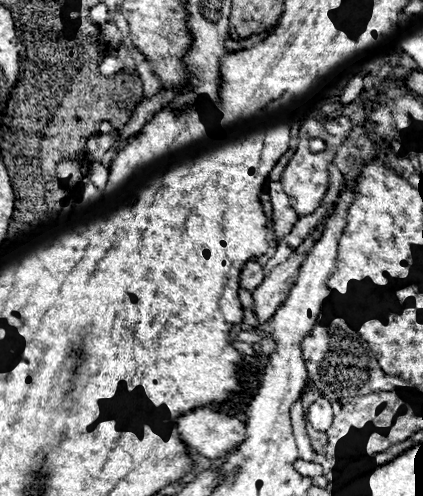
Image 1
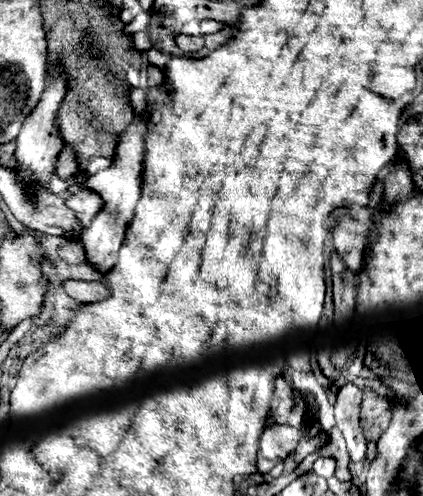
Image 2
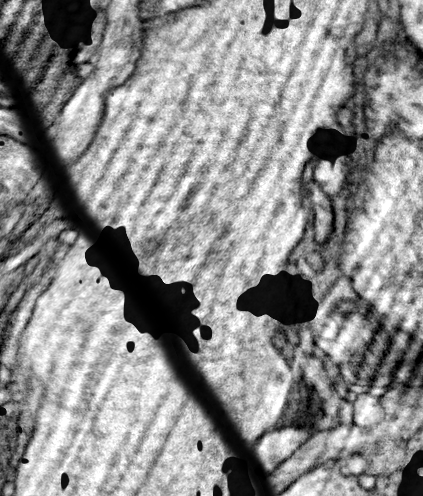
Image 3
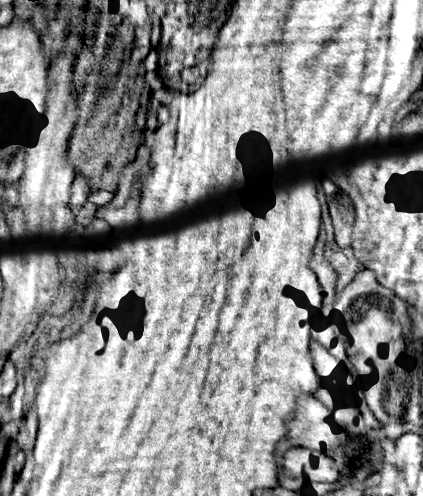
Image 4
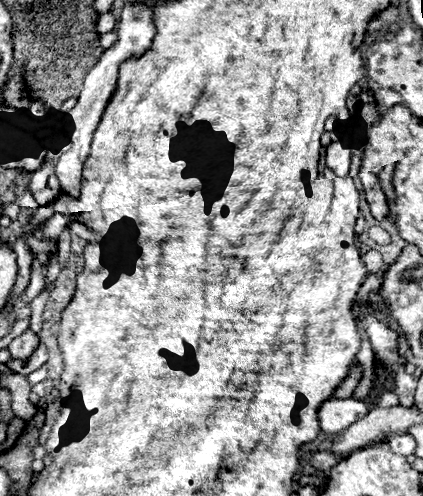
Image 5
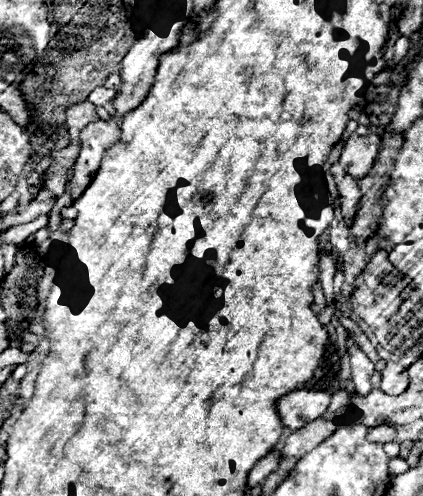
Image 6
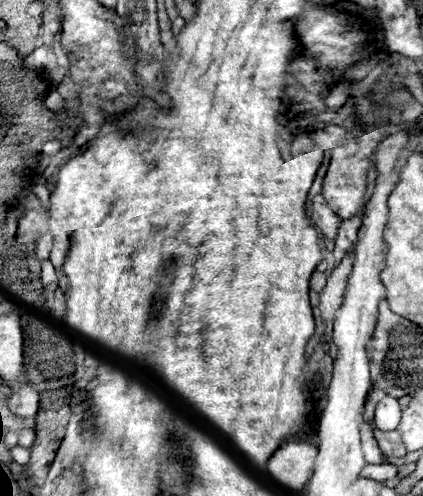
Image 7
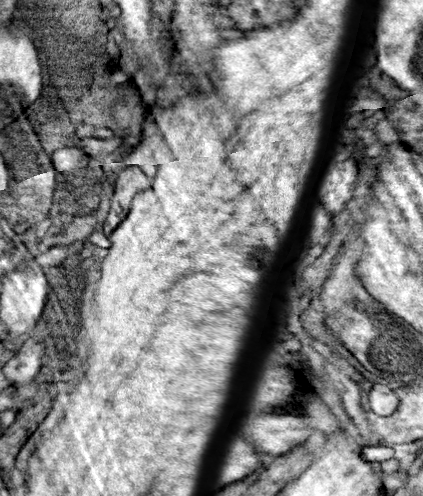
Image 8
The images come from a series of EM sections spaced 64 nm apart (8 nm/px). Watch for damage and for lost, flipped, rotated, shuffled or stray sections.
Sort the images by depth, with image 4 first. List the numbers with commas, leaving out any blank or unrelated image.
4, 2, 5, 3, 6, 8, 1, 7

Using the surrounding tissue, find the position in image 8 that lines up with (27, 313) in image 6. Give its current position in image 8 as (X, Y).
(66, 332)

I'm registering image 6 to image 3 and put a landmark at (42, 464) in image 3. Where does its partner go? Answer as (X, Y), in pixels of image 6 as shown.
(34, 431)

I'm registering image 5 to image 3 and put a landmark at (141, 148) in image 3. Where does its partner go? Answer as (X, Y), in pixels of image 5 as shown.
(139, 134)

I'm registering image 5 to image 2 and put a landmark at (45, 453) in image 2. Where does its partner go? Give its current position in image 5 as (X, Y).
(153, 460)

